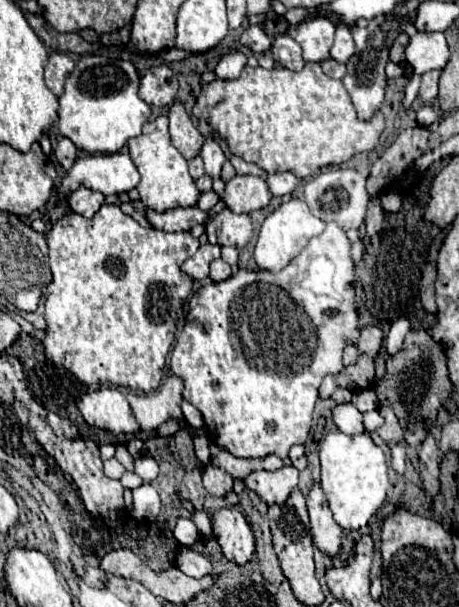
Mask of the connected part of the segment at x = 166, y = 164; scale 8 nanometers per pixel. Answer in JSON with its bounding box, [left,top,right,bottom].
[127,116,201,212]

